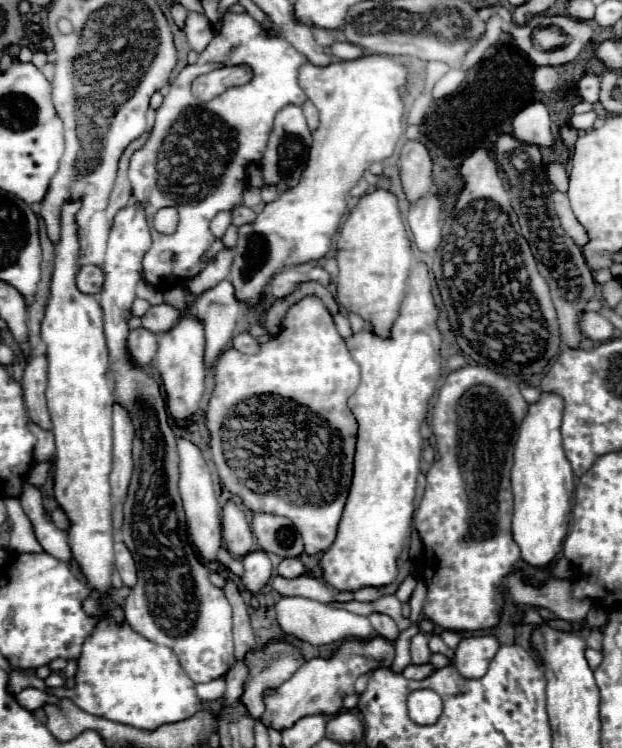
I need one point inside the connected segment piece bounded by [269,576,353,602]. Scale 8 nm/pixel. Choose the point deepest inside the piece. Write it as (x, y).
(313, 588)

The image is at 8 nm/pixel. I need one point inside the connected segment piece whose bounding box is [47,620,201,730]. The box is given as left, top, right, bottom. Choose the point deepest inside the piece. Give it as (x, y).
(123, 677)

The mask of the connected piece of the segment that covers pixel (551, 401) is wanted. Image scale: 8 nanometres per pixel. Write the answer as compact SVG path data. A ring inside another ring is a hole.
M541 392L541 398L529 404L529 412L521 422L515 444L515 464L511 468L511 486L515 496L513 536L521 548L521 558L535 566L547 566L555 558L569 526L575 478L571 462L563 452L563 410L565 400L559 394Z

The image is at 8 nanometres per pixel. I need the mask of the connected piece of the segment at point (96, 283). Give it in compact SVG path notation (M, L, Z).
M87 264L87 266L83 266L81 272L79 272L79 276L77 276L79 290L81 290L81 292L87 292L87 294L97 294L97 292L101 292L103 282L105 282L105 274L103 274L103 268L97 266L97 264Z

